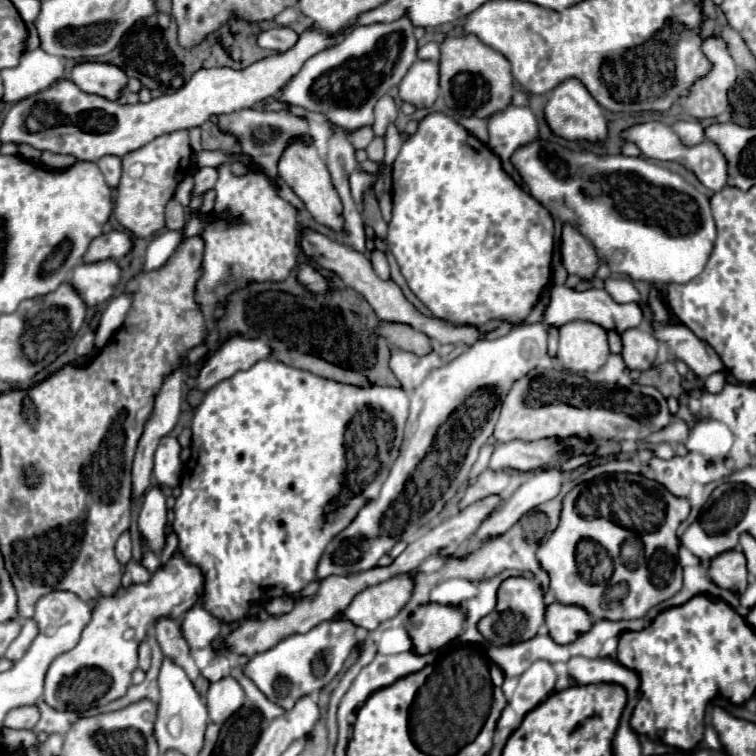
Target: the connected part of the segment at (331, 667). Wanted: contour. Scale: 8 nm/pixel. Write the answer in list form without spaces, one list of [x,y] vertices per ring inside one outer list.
[[[332,618],[308,630],[306,634],[292,634],[280,640],[274,648],[258,652],[244,666],[244,674],[260,688],[260,692],[274,704],[290,710],[302,696],[322,690],[342,668],[350,650],[356,644],[356,626],[342,618]]]

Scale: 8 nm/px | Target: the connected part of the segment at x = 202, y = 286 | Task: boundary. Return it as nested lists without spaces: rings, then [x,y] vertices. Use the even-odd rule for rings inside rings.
[[[228,164],[220,166],[220,178],[214,186],[216,190],[216,210],[230,210],[234,216],[242,218],[240,226],[212,224],[206,228],[202,238],[206,238],[204,252],[204,274],[198,280],[198,304],[204,310],[212,310],[216,318],[224,314],[226,296],[248,282],[264,282],[264,280],[284,280],[288,270],[296,264],[300,254],[298,232],[300,224],[296,220],[296,208],[278,198],[272,190],[268,178],[258,170],[250,168],[250,174],[236,178],[232,176]]]

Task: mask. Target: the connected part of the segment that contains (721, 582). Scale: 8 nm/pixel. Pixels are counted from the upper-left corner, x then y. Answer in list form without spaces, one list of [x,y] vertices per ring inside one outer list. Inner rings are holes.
[[[738,548],[722,552],[716,558],[712,558],[708,570],[710,570],[710,578],[714,584],[718,584],[720,588],[726,588],[734,594],[742,594],[748,586],[746,558],[742,556],[742,552]]]

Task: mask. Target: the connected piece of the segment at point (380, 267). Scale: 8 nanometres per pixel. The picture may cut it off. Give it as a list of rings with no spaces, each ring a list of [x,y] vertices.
[[[380,250],[372,252],[372,266],[374,266],[374,270],[376,270],[376,274],[380,278],[390,278],[390,266],[386,262],[384,252],[380,252]]]

